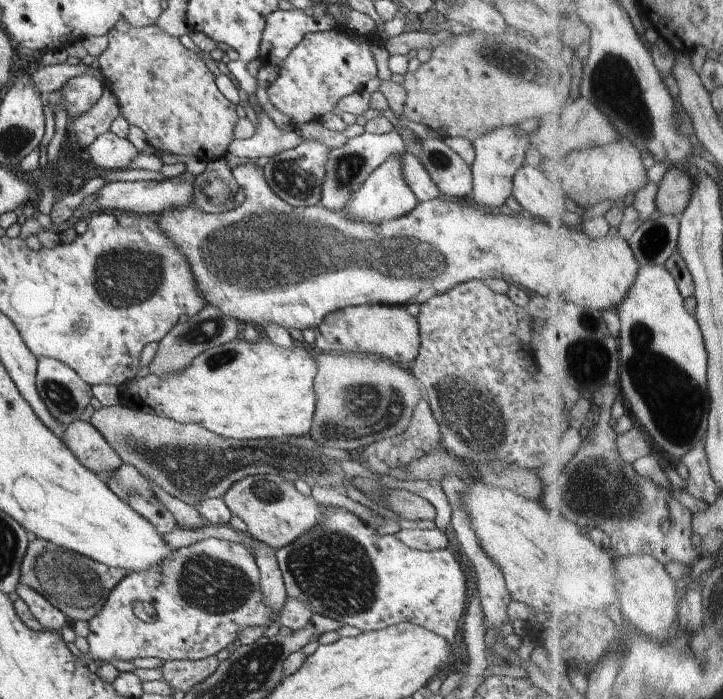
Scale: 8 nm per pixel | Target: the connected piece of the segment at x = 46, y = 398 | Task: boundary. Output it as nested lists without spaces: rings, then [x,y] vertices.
[[[38,359],[36,384],[48,412],[64,428],[80,420],[94,397],[91,386],[67,364],[56,359]]]

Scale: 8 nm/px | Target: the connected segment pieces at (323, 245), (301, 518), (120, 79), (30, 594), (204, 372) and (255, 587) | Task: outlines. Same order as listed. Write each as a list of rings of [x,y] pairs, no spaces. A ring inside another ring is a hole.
[[[255,161],[251,162],[248,166],[240,166],[233,170],[234,178],[245,194],[244,202],[236,209],[230,212],[212,214],[206,213],[201,208],[190,204],[156,215],[159,227],[163,229],[164,234],[173,241],[175,247],[179,249],[188,261],[193,272],[197,291],[201,294],[206,304],[219,308],[221,311],[224,311],[224,314],[234,317],[242,326],[248,324],[259,329],[260,325],[274,323],[285,329],[298,328],[298,330],[303,331],[306,328],[310,328],[314,330],[328,313],[346,307],[374,303],[405,307],[416,306],[416,304],[421,305],[430,297],[438,293],[445,293],[460,283],[471,280],[484,281],[487,278],[503,278],[510,285],[516,284],[530,294],[532,294],[532,290],[536,290],[536,294],[544,294],[546,297],[548,292],[554,292],[554,294],[560,294],[562,292],[568,302],[578,303],[587,307],[596,306],[596,309],[600,308],[600,310],[602,308],[604,310],[618,309],[622,306],[623,300],[630,295],[631,288],[635,286],[639,279],[640,271],[643,270],[643,264],[636,256],[632,243],[621,234],[616,236],[608,235],[601,239],[592,239],[582,226],[575,223],[573,218],[562,221],[547,221],[535,218],[527,213],[504,214],[504,212],[498,212],[498,210],[477,206],[468,199],[454,200],[446,196],[440,196],[431,201],[419,201],[407,215],[381,223],[357,222],[356,219],[348,218],[344,213],[328,211],[324,206],[293,207],[290,203],[282,200],[268,186],[263,175],[263,170],[254,168],[254,163]]]
[[[246,475],[237,480],[224,494],[223,501],[233,516],[246,523],[246,534],[252,538],[279,549],[304,532],[308,532],[325,517],[327,506],[316,504],[312,496],[299,493],[293,483],[280,475]]]
[[[118,21],[108,32],[108,46],[98,57],[104,84],[115,94],[121,115],[130,125],[141,128],[149,144],[156,149],[182,156],[193,156],[198,161],[209,162],[224,158],[238,122],[236,105],[229,102],[216,87],[214,74],[200,56],[186,49],[180,39],[170,36],[157,25],[133,27]]]
[[[19,583],[16,592],[28,605],[29,611],[40,622],[42,628],[49,631],[59,631],[69,622],[67,616],[61,610],[58,610],[39,592],[34,592],[32,587]]]
[[[241,337],[231,340],[230,342],[218,345],[212,348],[207,348],[202,351],[196,358],[193,358],[191,366],[187,366],[184,370],[162,375],[159,377],[154,373],[150,373],[142,378],[136,377],[126,381],[126,394],[130,398],[130,390],[134,388],[136,394],[136,400],[140,404],[140,407],[147,409],[150,412],[154,412],[156,415],[165,416],[178,423],[196,423],[201,427],[212,431],[214,434],[223,436],[227,439],[277,439],[282,437],[303,437],[309,435],[311,426],[313,423],[313,416],[315,413],[317,398],[314,392],[314,377],[316,376],[317,364],[312,359],[310,354],[300,346],[294,346],[292,348],[284,348],[274,344],[268,338],[262,337],[256,344],[250,344]]]
[[[211,537],[173,550],[156,566],[127,574],[112,589],[102,608],[89,620],[89,652],[77,655],[81,657],[83,665],[88,664],[90,659],[111,663],[113,660],[130,662],[153,656],[163,661],[197,661],[216,655],[230,647],[243,628],[268,628],[279,621],[281,614],[265,603],[260,579],[253,552],[240,543]],[[138,600],[149,600],[155,606],[155,619],[152,622],[144,622],[134,614],[133,606]]]

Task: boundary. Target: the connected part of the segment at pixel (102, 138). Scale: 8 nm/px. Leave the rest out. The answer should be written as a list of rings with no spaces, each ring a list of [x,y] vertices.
[[[111,130],[98,135],[87,150],[90,161],[104,170],[126,169],[142,153],[128,138],[122,138]]]

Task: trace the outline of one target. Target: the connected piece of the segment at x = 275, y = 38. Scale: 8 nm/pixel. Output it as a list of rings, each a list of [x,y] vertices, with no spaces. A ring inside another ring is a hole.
[[[278,9],[267,18],[258,58],[265,65],[279,67],[306,34],[336,29],[336,22],[334,17],[326,14],[314,17],[302,9]]]

